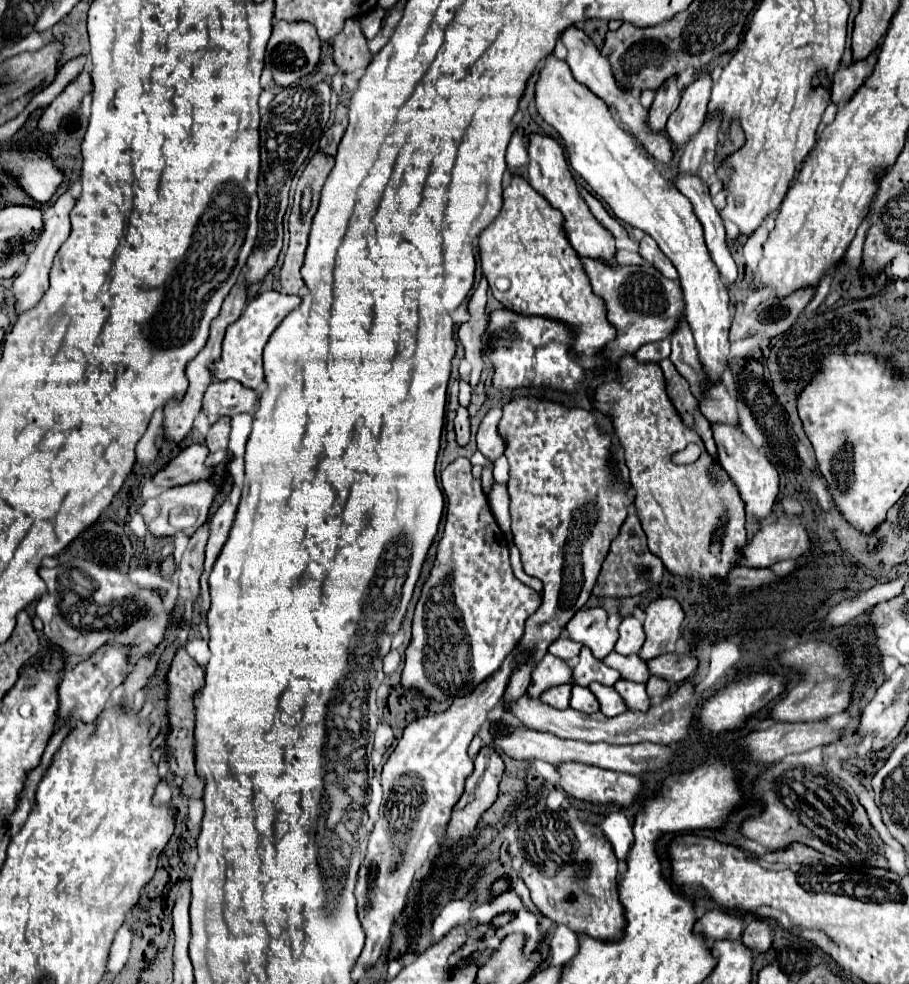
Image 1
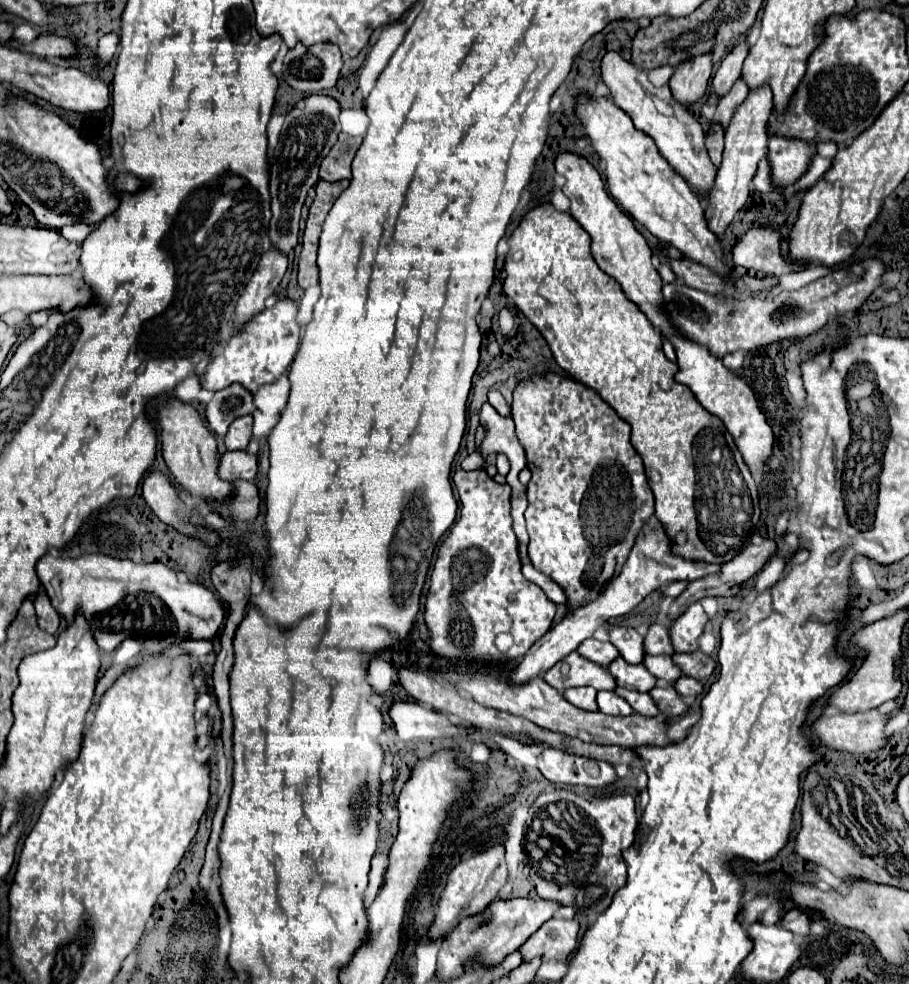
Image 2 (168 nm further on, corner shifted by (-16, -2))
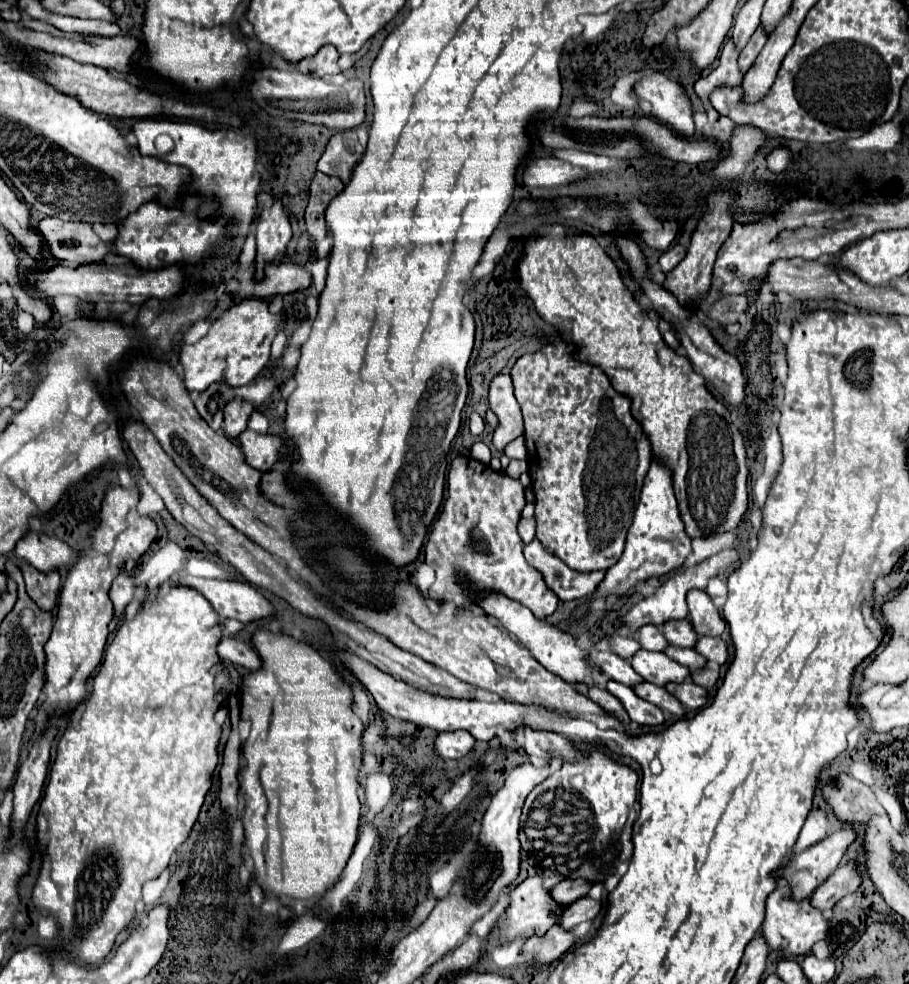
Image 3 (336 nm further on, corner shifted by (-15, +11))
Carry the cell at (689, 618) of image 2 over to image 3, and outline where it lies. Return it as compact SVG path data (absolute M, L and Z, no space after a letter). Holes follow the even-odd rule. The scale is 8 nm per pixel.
M689 590L687 592L687 606L689 606L689 622L697 636L721 636L725 630L725 622L703 590Z

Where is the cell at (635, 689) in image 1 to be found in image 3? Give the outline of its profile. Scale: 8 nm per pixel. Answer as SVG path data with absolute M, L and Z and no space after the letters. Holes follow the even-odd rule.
M685 680L685 682L679 682L679 684L669 682L665 686L665 690L669 694L675 694L675 698L689 710L697 710L697 708L705 706L705 702L707 702L707 690L697 686L697 684L693 684L691 680Z

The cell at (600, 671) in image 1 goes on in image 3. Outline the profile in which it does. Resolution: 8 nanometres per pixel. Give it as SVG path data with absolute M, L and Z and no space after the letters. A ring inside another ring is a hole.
M639 650L629 662L643 680L653 682L657 686L665 686L667 682L683 682L691 674L691 670L685 670L681 664L667 658L663 652Z

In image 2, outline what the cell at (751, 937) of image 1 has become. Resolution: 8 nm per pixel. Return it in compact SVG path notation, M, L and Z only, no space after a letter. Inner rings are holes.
M794 907L792 911L788 911L784 915L784 919L782 919L780 925L784 929L788 929L788 931L800 935L800 937L804 937L804 935L810 933L810 923L812 923L812 915L806 909L802 909L802 907Z

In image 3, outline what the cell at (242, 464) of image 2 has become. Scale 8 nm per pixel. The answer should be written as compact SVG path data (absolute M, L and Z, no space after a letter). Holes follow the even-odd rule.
M245 430L239 436L239 448L243 452L243 456L247 458L245 462L249 466L253 466L255 470L271 470L273 464L279 458L279 450L281 450L281 438L279 436L271 436L271 434L257 434L253 430Z

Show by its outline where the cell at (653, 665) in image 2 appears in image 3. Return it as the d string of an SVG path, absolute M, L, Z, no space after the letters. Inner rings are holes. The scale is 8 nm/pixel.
M667 646L663 652L665 652L669 658L673 658L675 662L679 662L681 666L689 668L689 670L697 670L697 668L703 668L703 666L707 664L707 662L705 662L705 658L703 658L701 654L697 654L695 650L691 650L691 648Z

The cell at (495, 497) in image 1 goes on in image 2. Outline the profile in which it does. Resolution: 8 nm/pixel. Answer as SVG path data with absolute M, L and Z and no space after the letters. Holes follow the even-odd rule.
M484 403L482 413L480 413L480 421L486 431L486 435L480 443L482 457L486 459L490 453L504 453L512 465L506 481L512 487L514 495L522 493L524 485L518 481L518 473L526 467L526 453L520 447L520 441L516 439L514 421L510 417L498 415L498 411L490 403Z

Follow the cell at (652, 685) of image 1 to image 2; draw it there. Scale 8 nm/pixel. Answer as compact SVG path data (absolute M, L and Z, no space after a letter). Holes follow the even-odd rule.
M680 677L676 683L674 683L674 689L682 695L682 697L692 697L692 695L700 695L702 693L702 683L692 679L692 677Z

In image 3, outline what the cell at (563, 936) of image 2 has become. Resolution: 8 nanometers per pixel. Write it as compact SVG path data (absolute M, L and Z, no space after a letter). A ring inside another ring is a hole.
M583 896L583 898L579 898L573 904L563 908L563 914L559 916L557 926L561 926L563 930L571 930L579 922L593 920L599 914L599 910L601 910L601 902L595 902L595 900L587 898L587 896Z

